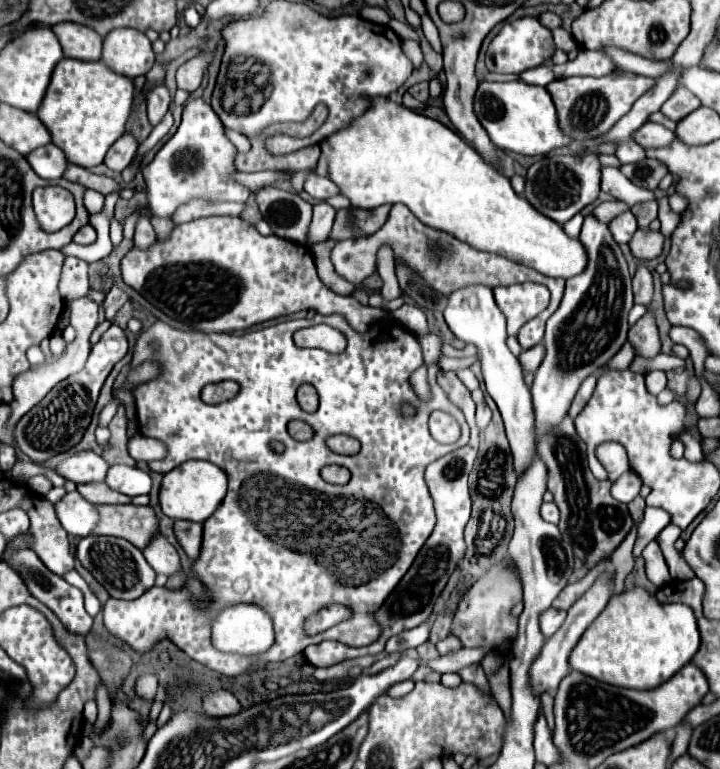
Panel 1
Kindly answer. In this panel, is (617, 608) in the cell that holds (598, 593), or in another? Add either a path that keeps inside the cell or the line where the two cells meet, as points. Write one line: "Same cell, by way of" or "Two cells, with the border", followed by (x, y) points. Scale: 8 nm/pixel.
Two cells, with the border (572, 669), (569, 664), (569, 656), (573, 648), (581, 639), (581, 636), (584, 636), (585, 630), (605, 609), (611, 596), (614, 596), (614, 594)

